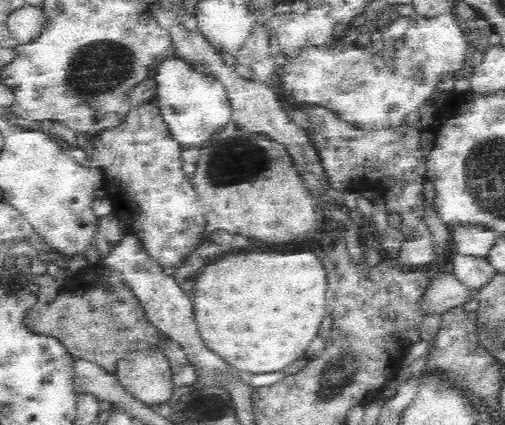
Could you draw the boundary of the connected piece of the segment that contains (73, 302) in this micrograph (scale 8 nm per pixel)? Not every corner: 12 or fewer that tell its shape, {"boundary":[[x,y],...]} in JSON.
{"boundary":[[103,263],[25,324],[115,374],[129,351],[163,350],[122,274]]}

